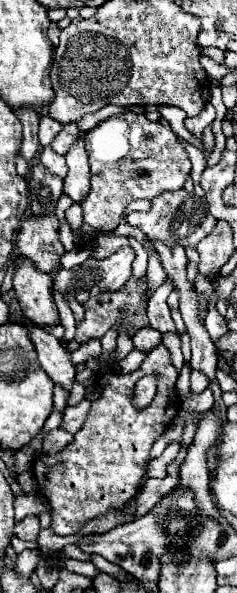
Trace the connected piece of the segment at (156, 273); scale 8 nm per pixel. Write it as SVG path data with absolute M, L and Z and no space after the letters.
M147 238L145 240L147 242L147 252L149 252L149 268L147 268L147 276L149 276L149 284L151 284L151 288L149 288L149 296L167 280L167 272L163 270L163 266L161 266L161 260L159 260L159 254L153 250L153 242Z

